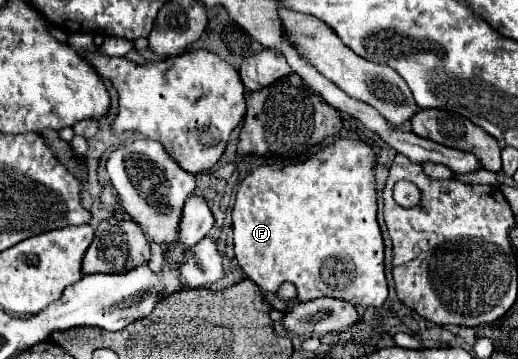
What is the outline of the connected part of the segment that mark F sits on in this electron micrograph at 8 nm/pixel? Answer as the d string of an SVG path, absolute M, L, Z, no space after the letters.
M337 139L303 163L283 169L253 169L239 183L233 209L235 257L243 273L267 293L275 293L283 281L291 281L297 287L299 301L335 297L351 305L381 307L387 299L387 279L383 269L383 237L377 223L373 167L375 155L369 145L353 139Z

